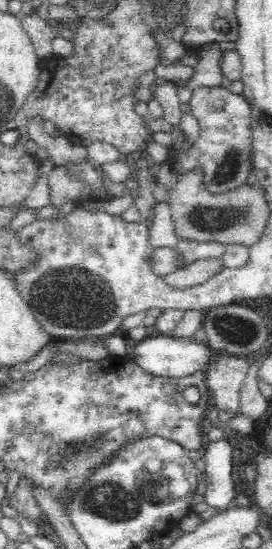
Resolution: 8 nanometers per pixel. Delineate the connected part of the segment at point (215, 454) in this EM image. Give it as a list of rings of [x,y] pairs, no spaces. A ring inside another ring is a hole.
[[[222,437],[220,440],[206,441],[203,449],[207,489],[202,499],[208,506],[222,512],[234,505],[237,495],[232,481],[232,444],[228,438]]]

